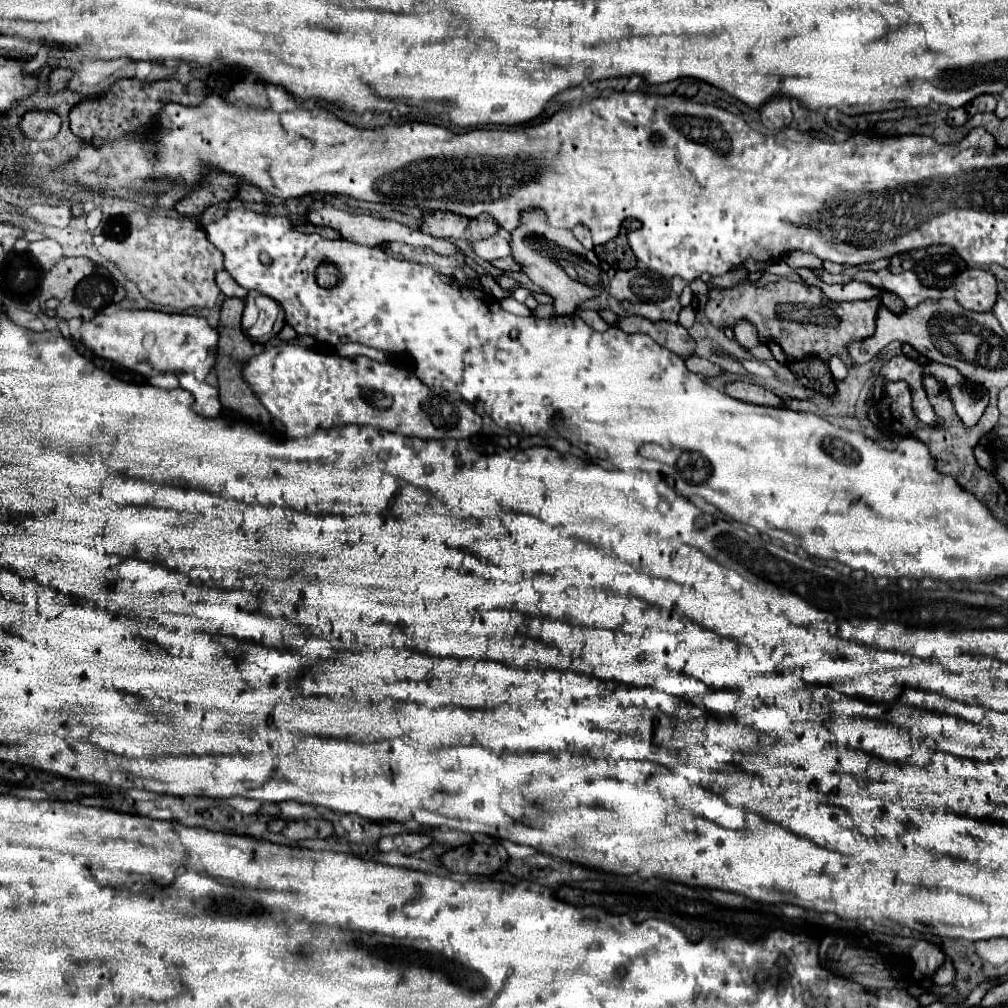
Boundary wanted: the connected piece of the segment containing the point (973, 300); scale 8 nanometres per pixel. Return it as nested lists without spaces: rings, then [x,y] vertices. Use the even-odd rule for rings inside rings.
[[[966,269],[958,275],[954,289],[956,301],[968,311],[986,313],[996,303],[996,279],[990,271]]]

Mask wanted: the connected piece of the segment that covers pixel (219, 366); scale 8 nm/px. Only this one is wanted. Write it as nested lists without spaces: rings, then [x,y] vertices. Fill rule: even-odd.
[[[226,299],[222,305],[222,313],[220,313],[220,325],[218,325],[218,359],[216,359],[216,375],[218,375],[218,387],[220,387],[220,401],[226,409],[238,411],[254,421],[262,421],[262,425],[270,425],[270,413],[264,409],[264,405],[258,401],[258,397],[254,395],[254,391],[250,389],[250,385],[246,385],[244,377],[242,377],[242,369],[244,363],[250,361],[254,355],[260,353],[260,345],[252,343],[246,333],[240,327],[240,317],[244,311],[244,301],[242,299]]]

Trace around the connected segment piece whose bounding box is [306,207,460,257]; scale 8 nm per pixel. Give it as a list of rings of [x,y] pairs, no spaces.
[[[324,207],[320,211],[312,211],[306,215],[306,219],[314,225],[320,225],[320,227],[330,227],[334,231],[340,233],[342,239],[346,241],[352,241],[352,243],[358,243],[358,245],[370,245],[370,247],[376,247],[376,245],[382,245],[382,243],[390,243],[390,241],[402,241],[406,245],[412,245],[412,247],[430,247],[434,249],[438,255],[444,255],[444,257],[456,257],[460,255],[460,249],[456,243],[448,241],[448,239],[434,239],[422,231],[412,231],[408,229],[406,225],[400,225],[396,221],[384,221],[384,219],[374,219],[370,215],[350,215],[346,211],[338,211],[334,207]]]

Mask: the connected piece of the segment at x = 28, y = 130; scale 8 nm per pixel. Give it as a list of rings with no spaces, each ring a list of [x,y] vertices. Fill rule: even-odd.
[[[28,111],[20,119],[20,131],[26,139],[48,141],[60,131],[60,117],[52,111]]]

